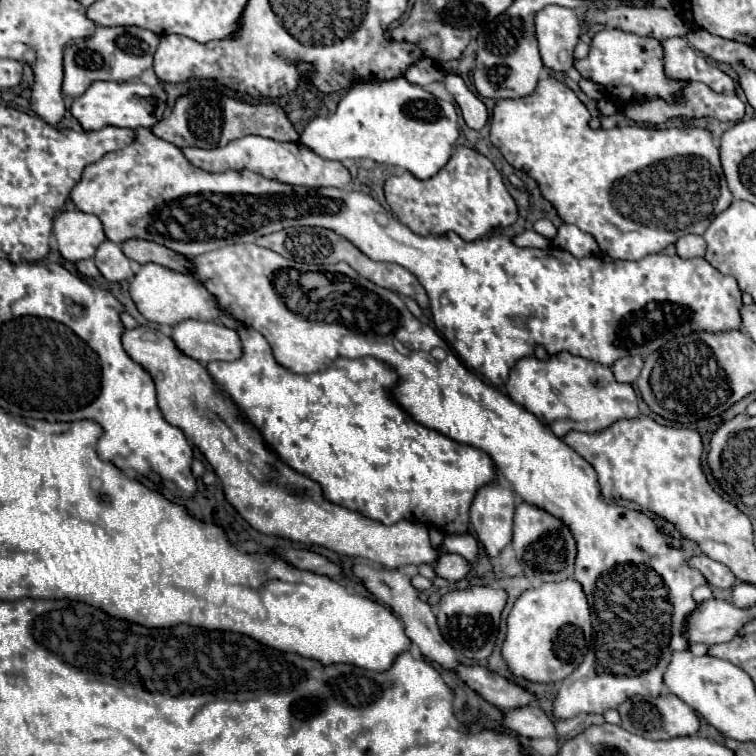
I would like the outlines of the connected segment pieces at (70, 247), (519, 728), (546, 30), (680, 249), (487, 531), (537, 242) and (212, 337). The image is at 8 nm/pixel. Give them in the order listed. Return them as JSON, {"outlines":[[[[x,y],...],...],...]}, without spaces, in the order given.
{"outlines":[[[[61,211],[53,221],[53,233],[59,253],[73,263],[93,259],[97,247],[105,241],[101,221],[83,211]]],[[[525,705],[519,707],[511,713],[507,713],[503,717],[503,727],[517,731],[523,737],[529,739],[557,739],[557,731],[553,721],[545,715],[545,711],[541,707],[533,707],[533,705]]],[[[547,5],[535,17],[539,55],[545,67],[565,73],[573,67],[573,49],[581,35],[581,21],[575,9]]],[[[685,235],[675,243],[677,255],[681,259],[693,259],[705,255],[705,239],[699,235]]],[[[499,481],[481,487],[471,503],[471,525],[491,559],[497,557],[513,539],[513,513],[513,491]]],[[[531,229],[523,231],[521,235],[515,235],[515,237],[513,237],[513,243],[515,243],[517,247],[535,247],[535,249],[545,249],[545,247],[549,247],[549,239],[541,237],[539,233],[535,233],[535,231],[531,231]]],[[[183,321],[173,327],[173,341],[177,347],[199,363],[237,361],[243,357],[243,343],[235,329],[219,323]]]]}

